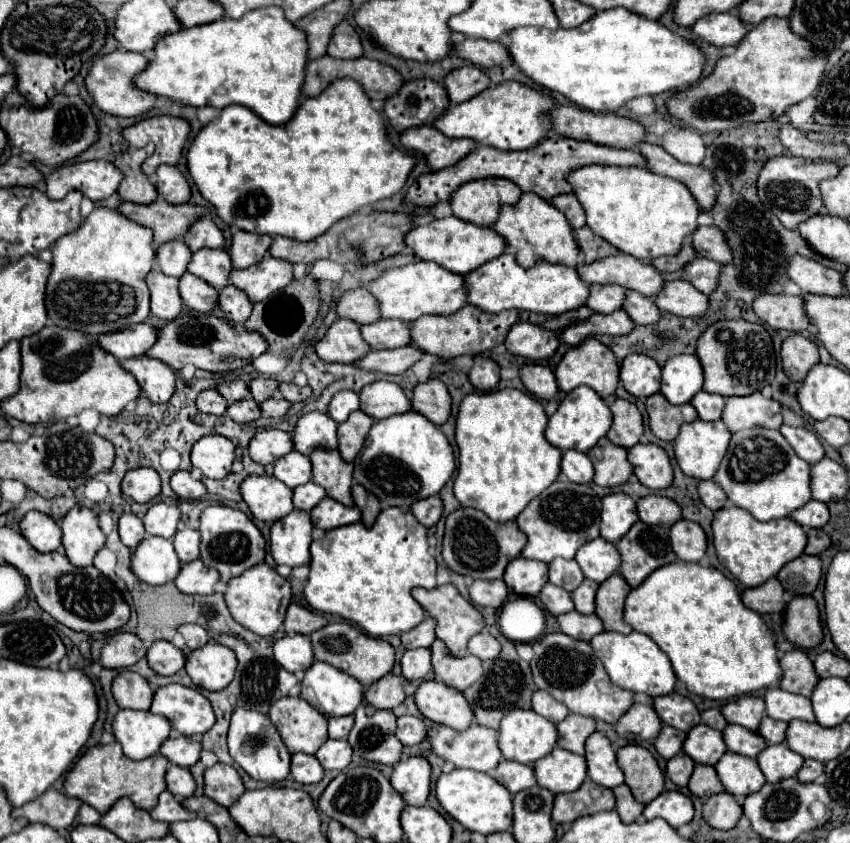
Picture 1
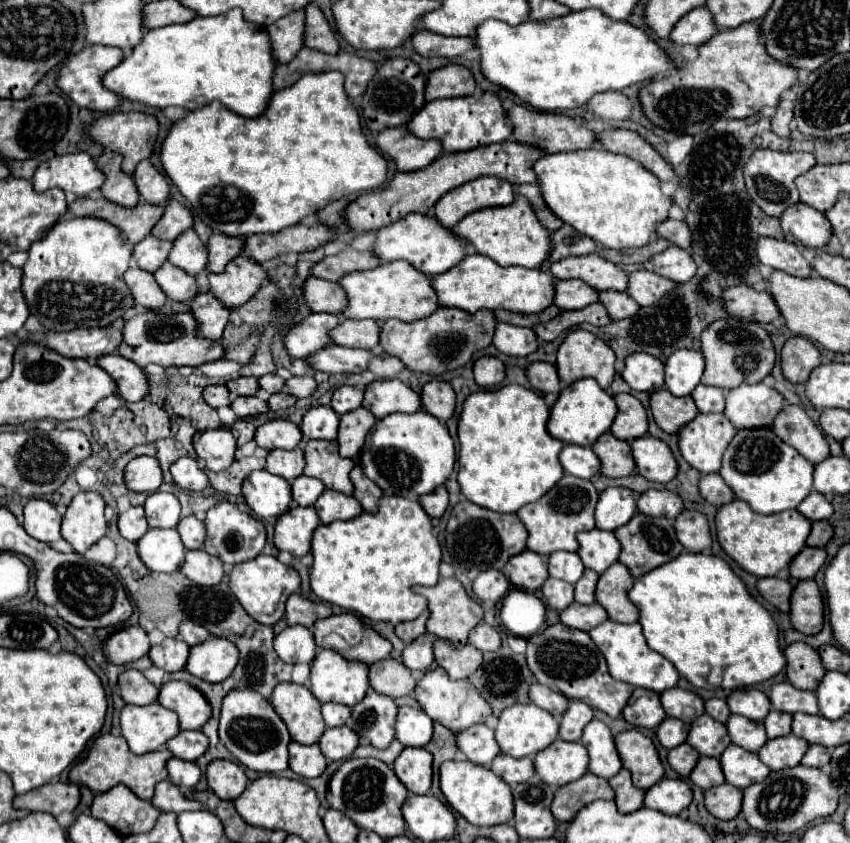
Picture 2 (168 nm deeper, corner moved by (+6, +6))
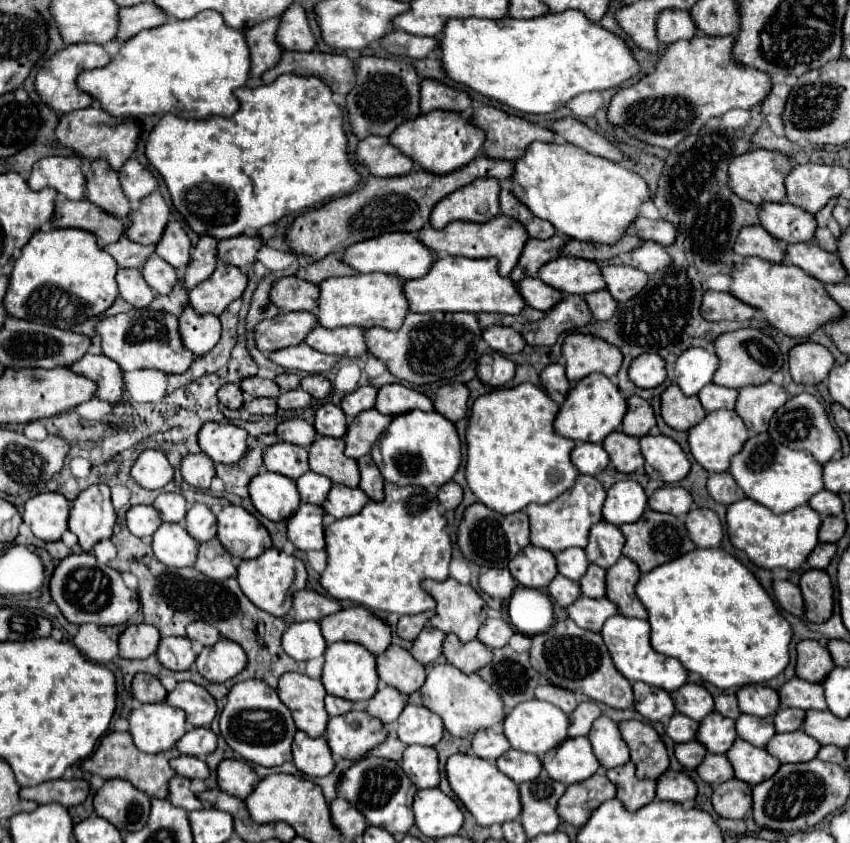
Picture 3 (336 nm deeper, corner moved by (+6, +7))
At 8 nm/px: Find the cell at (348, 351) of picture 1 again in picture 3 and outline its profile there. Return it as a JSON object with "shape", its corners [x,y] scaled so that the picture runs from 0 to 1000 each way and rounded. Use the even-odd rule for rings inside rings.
{"shape":[[[329,371],[322,378],[313,378],[301,388],[299,402],[301,412],[315,421],[320,416],[329,416],[344,409],[353,409],[365,390],[374,386],[369,371]]]}

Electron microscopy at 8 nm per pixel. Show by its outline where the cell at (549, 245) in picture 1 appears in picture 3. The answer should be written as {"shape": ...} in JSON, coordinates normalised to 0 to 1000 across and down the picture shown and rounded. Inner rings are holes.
{"shape":[[[584,255],[572,265],[553,265],[553,262],[532,262],[522,272],[513,274],[508,269],[499,269],[492,279],[499,291],[504,291],[513,300],[527,300],[527,302],[546,302],[555,307],[565,305],[584,305],[588,310],[588,324],[600,326],[602,319],[609,314],[609,307],[614,302],[614,295],[621,286],[621,276],[616,267],[595,255]]]}

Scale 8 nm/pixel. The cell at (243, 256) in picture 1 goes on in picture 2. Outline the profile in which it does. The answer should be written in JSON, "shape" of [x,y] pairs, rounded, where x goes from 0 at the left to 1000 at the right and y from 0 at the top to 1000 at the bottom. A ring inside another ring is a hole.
{"shape":[[[249,278],[242,294],[245,294],[245,313],[242,323],[261,323],[264,316],[285,299],[287,287],[278,282],[268,282],[264,278]]]}

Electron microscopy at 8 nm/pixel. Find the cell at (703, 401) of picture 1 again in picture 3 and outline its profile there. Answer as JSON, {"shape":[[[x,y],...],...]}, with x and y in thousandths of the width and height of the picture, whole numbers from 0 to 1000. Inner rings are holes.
{"shape":[[[835,454],[826,461],[826,466],[821,466],[821,471],[824,471],[826,483],[835,490],[835,488],[845,488],[845,485],[864,485],[868,464]]]}

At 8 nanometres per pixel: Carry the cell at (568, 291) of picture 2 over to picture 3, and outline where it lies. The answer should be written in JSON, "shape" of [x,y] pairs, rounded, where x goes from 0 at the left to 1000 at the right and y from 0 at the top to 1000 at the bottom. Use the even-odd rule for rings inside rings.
{"shape":[[[614,331],[609,336],[609,343],[614,343],[614,350],[619,352],[619,357],[624,357],[624,364],[635,367],[635,369],[647,369],[656,357],[661,357],[661,345],[656,348],[656,343],[647,340],[645,336],[631,331]]]}

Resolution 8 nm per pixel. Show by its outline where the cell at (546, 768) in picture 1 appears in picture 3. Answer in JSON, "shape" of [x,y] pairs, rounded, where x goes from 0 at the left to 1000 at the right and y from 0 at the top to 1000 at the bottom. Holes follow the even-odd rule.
{"shape":[[[678,874],[647,888],[638,900],[638,910],[647,922],[652,922],[652,926],[673,931],[696,922],[706,907],[694,888],[692,874]]]}

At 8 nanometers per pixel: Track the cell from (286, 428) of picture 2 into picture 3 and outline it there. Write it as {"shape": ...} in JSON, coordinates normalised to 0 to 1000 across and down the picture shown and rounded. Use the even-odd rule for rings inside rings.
{"shape":[[[339,497],[325,507],[325,518],[332,523],[339,523],[339,526],[346,526],[346,528],[362,530],[369,523],[372,511],[358,497]]]}

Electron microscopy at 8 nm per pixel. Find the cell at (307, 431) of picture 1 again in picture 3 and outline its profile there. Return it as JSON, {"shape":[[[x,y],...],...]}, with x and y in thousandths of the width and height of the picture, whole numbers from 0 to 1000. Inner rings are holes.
{"shape":[[[381,478],[372,485],[372,499],[369,509],[374,516],[381,518],[405,518],[407,514],[407,492],[402,492],[402,485],[393,478]]]}

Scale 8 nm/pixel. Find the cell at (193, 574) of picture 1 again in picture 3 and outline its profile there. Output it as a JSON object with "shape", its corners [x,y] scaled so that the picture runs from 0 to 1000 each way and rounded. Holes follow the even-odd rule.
{"shape":[[[247,639],[235,647],[228,675],[233,675],[238,682],[249,687],[266,687],[278,682],[278,670],[273,661],[266,654],[261,654],[261,647],[256,647],[256,639]]]}

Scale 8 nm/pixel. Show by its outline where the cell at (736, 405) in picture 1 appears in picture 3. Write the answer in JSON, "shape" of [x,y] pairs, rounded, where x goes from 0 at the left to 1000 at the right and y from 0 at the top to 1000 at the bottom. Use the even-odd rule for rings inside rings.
{"shape":[[[911,454],[878,457],[868,464],[868,476],[864,488],[873,495],[882,514],[899,514],[911,488],[925,478],[925,464]]]}

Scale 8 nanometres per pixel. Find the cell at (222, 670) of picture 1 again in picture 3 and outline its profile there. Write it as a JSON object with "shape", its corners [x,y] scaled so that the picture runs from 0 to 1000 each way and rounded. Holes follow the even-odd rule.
{"shape":[[[259,758],[247,767],[240,767],[231,779],[233,798],[249,808],[261,810],[280,801],[289,791],[289,775],[287,770],[268,758]]]}

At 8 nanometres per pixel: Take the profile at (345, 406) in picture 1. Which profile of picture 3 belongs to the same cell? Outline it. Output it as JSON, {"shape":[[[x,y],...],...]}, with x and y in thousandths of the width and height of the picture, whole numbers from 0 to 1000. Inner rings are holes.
{"shape":[[[428,457],[428,459],[421,459],[421,461],[414,464],[414,466],[407,466],[407,469],[402,471],[402,476],[400,476],[402,488],[405,488],[409,495],[419,495],[424,488],[440,483],[442,464],[445,464],[445,461],[438,459],[438,457]]]}

